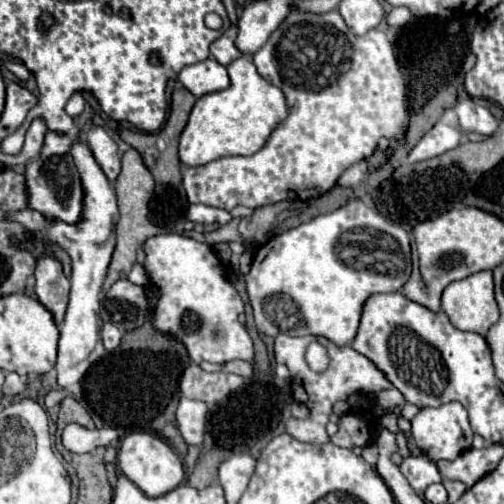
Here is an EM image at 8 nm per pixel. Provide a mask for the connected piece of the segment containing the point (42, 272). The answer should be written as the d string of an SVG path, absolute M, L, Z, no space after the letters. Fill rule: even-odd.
M39 258L35 268L35 296L49 308L57 320L57 326L63 322L67 302L69 302L69 280L63 274L61 262L55 258Z

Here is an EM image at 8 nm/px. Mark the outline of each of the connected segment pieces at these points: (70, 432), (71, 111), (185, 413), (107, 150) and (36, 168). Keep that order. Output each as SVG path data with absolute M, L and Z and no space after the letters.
M67 424L61 436L63 446L75 454L93 452L97 446L109 446L119 438L115 428L83 428L79 424Z
M77 92L77 94L73 94L73 96L69 98L69 102L67 102L67 106L65 106L65 112L67 112L69 116L77 116L77 114L83 112L83 106L85 106L85 98Z
M179 392L179 408L177 408L177 428L187 444L201 446L205 438L205 424L207 424L207 404L181 396Z
M95 128L95 130L89 130L85 134L99 166L103 168L105 176L109 178L109 182L115 182L119 172L121 172L121 158L117 156L117 144L115 140L103 130L103 128Z
M47 132L45 144L41 150L41 156L27 164L27 184L29 184L29 206L33 210L43 212L49 220L65 220L73 224L73 220L79 220L81 214L81 182L77 176L77 168L73 164L73 158L69 154L71 144L75 140L69 136L61 136L57 132Z

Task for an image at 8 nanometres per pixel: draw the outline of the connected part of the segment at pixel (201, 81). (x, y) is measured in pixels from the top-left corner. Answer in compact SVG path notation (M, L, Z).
M213 58L185 66L179 74L179 82L197 98L201 98L203 94L225 90L231 84L227 68L223 64L217 64L217 60Z

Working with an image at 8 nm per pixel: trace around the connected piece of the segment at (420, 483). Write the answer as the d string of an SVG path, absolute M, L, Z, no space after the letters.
M407 456L407 458L403 458L399 468L417 494L423 494L429 484L441 482L439 468L423 456Z

